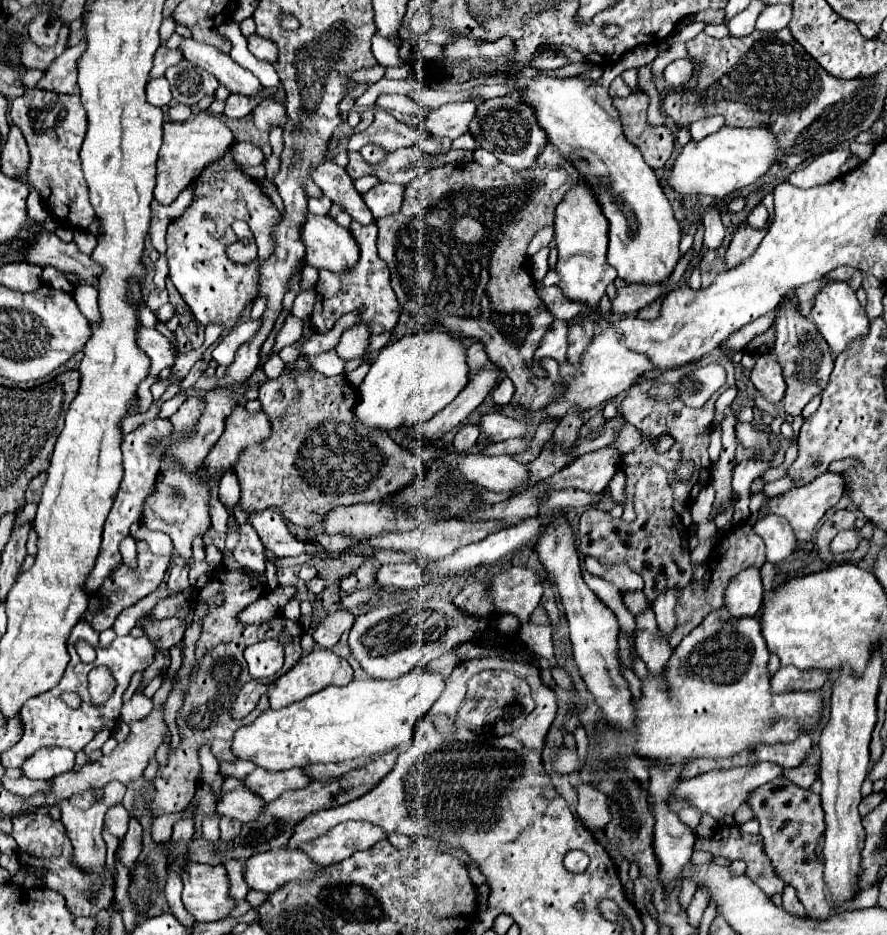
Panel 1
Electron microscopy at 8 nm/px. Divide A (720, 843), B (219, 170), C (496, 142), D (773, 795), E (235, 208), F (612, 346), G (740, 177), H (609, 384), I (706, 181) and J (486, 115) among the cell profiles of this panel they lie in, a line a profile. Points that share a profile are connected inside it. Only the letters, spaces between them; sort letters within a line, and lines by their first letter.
A
B E
C J
D
F H
G I

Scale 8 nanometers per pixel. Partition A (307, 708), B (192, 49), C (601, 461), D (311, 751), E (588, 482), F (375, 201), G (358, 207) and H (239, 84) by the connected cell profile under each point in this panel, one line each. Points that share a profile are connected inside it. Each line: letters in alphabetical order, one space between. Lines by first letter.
A D
B H
C E
F
G

